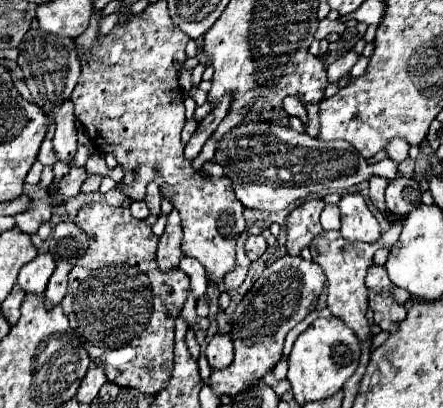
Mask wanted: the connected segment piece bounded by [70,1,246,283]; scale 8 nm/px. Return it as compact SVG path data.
M156 1L154 5L148 5L140 15L132 15L130 11L120 11L120 19L116 23L116 27L104 35L104 37L98 37L92 47L90 47L90 53L86 57L80 57L80 65L82 65L82 73L80 73L80 79L78 79L78 85L72 93L72 103L76 107L76 117L80 119L80 123L86 127L88 131L88 137L94 141L96 149L100 153L112 153L116 159L118 159L118 165L122 167L124 173L134 173L134 183L132 187L126 189L126 195L132 199L132 201L140 201L146 197L146 187L148 183L156 183L160 187L160 193L164 199L168 199L174 209L180 213L180 219L182 219L182 229L184 229L184 241L182 241L182 251L188 255L188 257L196 257L204 267L206 267L206 277L210 281L220 281L228 271L234 269L234 259L236 259L236 243L238 243L238 237L242 235L246 223L244 223L244 217L242 217L242 211L244 211L244 205L236 199L234 195L234 189L232 189L232 181L228 177L204 177L202 171L196 171L192 167L192 161L184 157L184 143L180 139L180 131L186 123L186 115L184 115L184 95L180 91L180 85L178 85L178 75L180 75L180 69L184 65L184 61L188 59L186 57L186 43L188 43L188 35L184 35L170 19L168 15L168 7L166 7L166 1Z

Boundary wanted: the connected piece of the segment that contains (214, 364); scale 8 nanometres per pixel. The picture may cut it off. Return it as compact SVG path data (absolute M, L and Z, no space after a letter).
M216 333L208 347L206 347L206 357L208 357L208 363L210 363L210 369L214 371L220 371L220 369L226 369L232 359L234 359L234 347L232 347L232 339L228 335L220 335Z

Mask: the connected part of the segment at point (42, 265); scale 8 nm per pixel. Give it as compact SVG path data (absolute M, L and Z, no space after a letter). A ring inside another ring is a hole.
M40 253L36 259L32 259L30 263L26 263L20 269L18 283L24 287L26 293L42 295L46 285L48 285L50 275L54 273L54 269L56 269L56 265L54 265L52 255L50 253Z

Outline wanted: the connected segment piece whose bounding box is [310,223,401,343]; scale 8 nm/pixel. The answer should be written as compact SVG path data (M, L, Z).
M391 224L388 233L384 233L376 243L360 243L360 241L346 241L338 231L322 231L310 245L312 259L320 263L328 277L328 309L332 311L334 317L340 317L364 343L368 337L372 337L368 321L366 321L366 311L368 311L368 289L364 285L366 269L372 265L372 257L376 249L391 247L400 237L396 233L398 227Z

